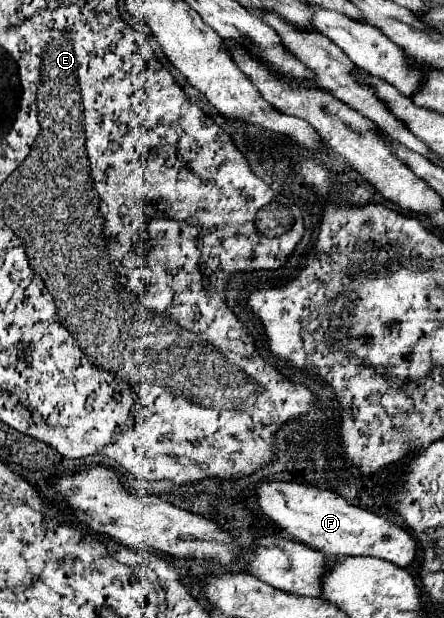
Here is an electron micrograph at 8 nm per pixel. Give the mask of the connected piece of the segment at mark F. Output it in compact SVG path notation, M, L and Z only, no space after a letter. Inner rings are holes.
M268 481L258 489L260 511L290 533L296 541L326 553L328 557L378 557L398 567L408 567L416 559L416 541L396 523L376 513L350 505L340 495L312 485L292 481Z

